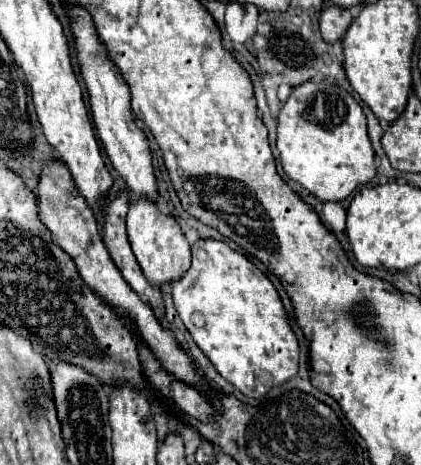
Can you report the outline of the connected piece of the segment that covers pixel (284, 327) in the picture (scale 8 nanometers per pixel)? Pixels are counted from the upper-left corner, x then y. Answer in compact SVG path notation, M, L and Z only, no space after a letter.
M199 239L193 245L191 267L169 289L197 347L245 397L261 399L269 389L297 375L299 345L277 289L265 273L225 241Z

